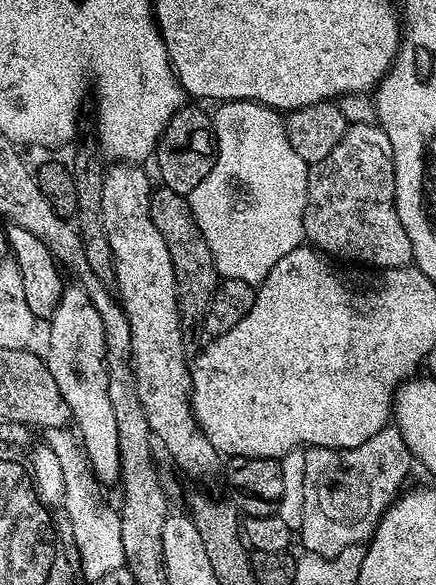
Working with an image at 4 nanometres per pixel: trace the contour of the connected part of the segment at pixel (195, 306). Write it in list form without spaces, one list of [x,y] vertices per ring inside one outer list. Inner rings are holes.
[[[163,187],[157,188],[150,199],[150,219],[154,219],[154,227],[162,231],[162,239],[166,239],[166,247],[170,247],[170,263],[174,263],[174,283],[182,327],[186,331],[199,330],[204,324],[204,316],[218,284],[210,247],[206,247],[206,239],[194,219],[185,194]]]

